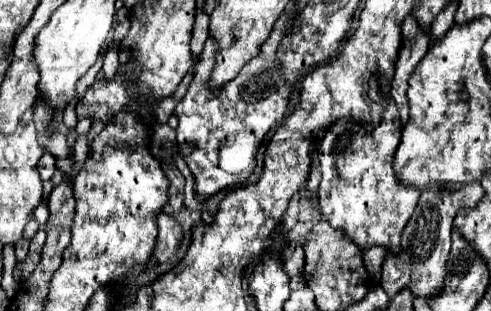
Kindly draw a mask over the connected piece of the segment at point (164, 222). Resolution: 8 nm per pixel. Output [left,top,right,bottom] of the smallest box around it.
[154,212,182,262]

